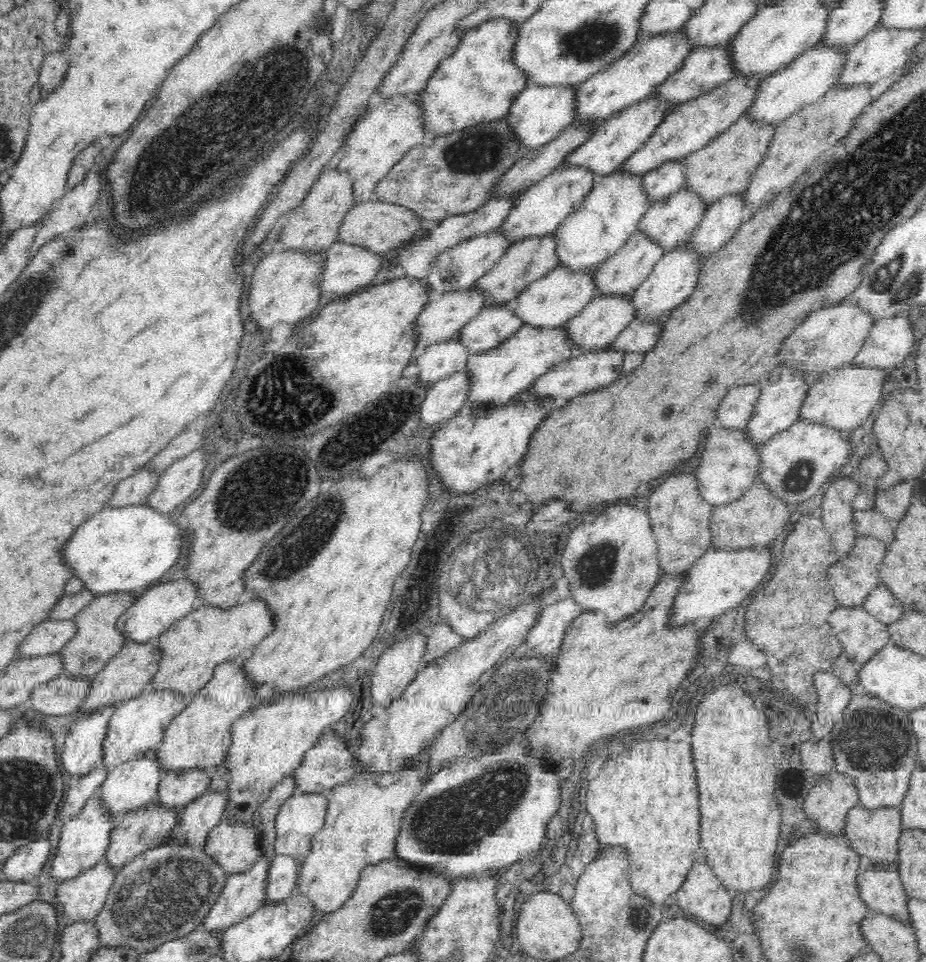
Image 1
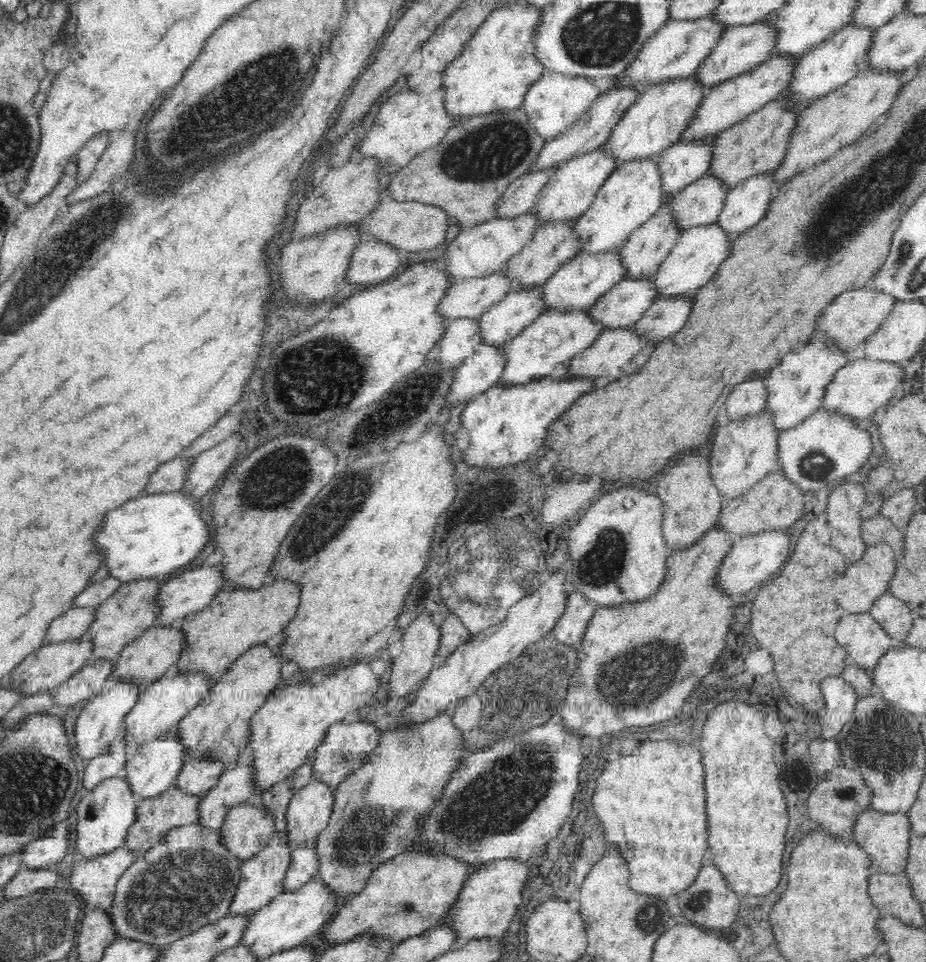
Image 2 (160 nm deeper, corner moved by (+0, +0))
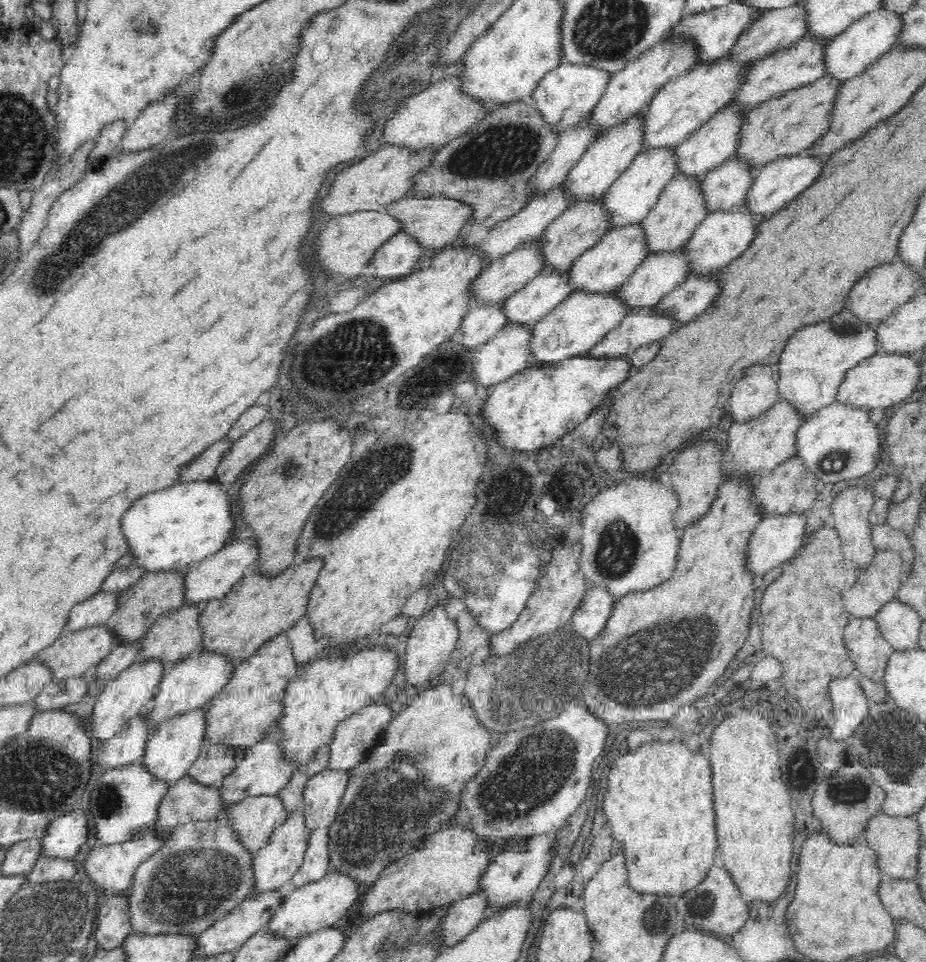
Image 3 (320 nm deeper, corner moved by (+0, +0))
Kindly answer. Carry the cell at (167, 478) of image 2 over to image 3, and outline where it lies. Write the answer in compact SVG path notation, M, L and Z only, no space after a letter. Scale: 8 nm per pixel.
M216 442L204 452L200 452L194 460L190 460L188 464L180 466L178 470L178 482L200 482L208 481L213 476L215 466L217 465L219 456L230 448L224 442Z

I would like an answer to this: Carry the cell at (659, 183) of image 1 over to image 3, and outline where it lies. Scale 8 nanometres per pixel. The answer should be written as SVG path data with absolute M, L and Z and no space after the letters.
M735 106L725 107L718 111L708 122L700 125L684 142L673 147L676 160L676 175L687 178L702 178L708 172L715 170L733 154L737 143L737 132L743 121L744 113L739 112Z

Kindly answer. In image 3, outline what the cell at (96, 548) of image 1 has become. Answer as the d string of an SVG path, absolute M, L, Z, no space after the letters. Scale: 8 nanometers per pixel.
M212 480L184 482L136 500L120 516L122 536L132 556L131 564L150 572L189 566L218 552L234 534L228 487Z

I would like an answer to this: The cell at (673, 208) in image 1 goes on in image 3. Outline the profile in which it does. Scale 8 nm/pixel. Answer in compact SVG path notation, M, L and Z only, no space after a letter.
M731 157L700 179L700 195L708 213L742 207L755 173Z

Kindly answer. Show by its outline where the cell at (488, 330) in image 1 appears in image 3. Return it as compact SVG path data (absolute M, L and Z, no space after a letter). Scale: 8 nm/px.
M543 270L502 304L506 325L531 326L572 292L565 273Z

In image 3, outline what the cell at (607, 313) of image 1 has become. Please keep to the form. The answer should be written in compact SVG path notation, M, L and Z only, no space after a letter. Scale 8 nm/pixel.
M683 249L674 250L666 254L656 254L654 257L646 257L633 272L633 275L619 286L615 291L615 296L629 312L637 309L655 308L658 302L661 302L666 294L674 290L676 286L682 284L684 279L688 278L687 264L683 256Z

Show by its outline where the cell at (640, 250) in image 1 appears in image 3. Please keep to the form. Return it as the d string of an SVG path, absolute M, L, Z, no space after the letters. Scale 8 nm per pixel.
M674 176L660 196L656 207L652 208L650 214L640 223L642 233L644 233L643 244L648 257L683 248L692 236L692 232L696 230L696 226L699 226L700 221L704 220L708 212L700 195L700 179Z

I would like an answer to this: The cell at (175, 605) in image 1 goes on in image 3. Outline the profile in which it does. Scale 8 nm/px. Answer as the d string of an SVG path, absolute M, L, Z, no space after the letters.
M251 538L234 539L226 543L218 552L200 562L192 563L188 566L188 572L183 574L183 605L203 606L212 600L224 598L240 577L254 566L256 557L255 542Z

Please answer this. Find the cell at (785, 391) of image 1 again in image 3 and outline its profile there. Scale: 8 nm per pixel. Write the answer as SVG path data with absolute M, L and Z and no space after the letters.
M847 310L838 312L828 324L814 324L798 330L786 344L776 371L779 398L786 401L802 420L835 401L838 385L846 371L872 355L877 348L874 327L866 326Z

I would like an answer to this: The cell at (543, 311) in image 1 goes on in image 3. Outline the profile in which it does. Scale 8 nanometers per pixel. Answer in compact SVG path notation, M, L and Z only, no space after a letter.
M641 224L608 230L590 250L572 261L566 272L567 284L572 291L584 294L608 294L615 291L633 275L636 267L647 257L643 241Z

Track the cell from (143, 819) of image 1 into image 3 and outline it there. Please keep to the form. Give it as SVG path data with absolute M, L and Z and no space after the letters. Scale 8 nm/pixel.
M186 774L185 778L168 787L168 792L163 795L158 803L155 821L146 827L144 831L150 832L158 840L160 840L160 838L167 840L171 830L174 829L175 826L198 821L225 821L226 808L221 804L219 794L220 790L218 788L197 784Z

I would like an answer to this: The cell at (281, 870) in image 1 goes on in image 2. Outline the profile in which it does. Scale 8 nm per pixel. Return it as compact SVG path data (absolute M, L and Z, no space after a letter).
M300 848L289 852L289 863L283 876L283 892L292 892L317 876L315 849Z

